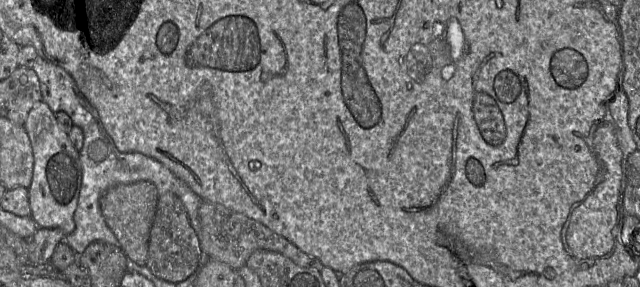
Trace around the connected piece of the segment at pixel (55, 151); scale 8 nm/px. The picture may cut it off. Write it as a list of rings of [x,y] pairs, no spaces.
[[[39,101],[29,111],[23,124],[32,146],[33,176],[28,188],[31,217],[38,228],[60,228],[65,235],[75,229],[74,212],[81,188],[79,152],[58,124],[55,114],[44,101]]]

